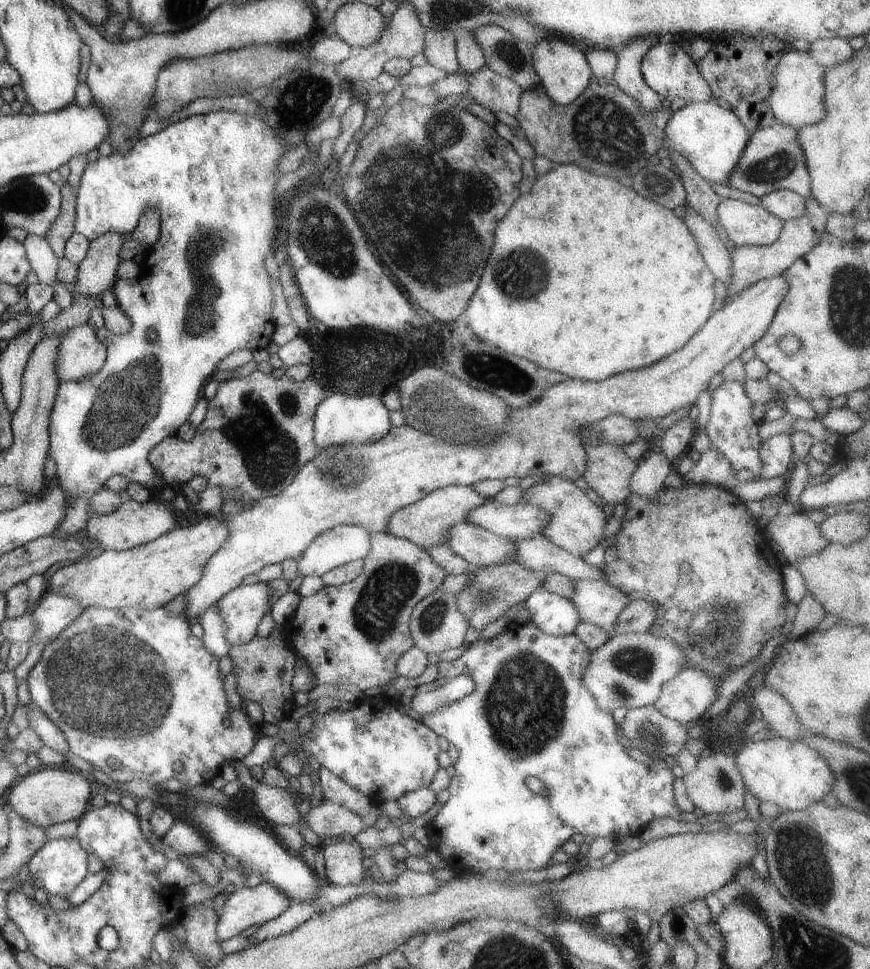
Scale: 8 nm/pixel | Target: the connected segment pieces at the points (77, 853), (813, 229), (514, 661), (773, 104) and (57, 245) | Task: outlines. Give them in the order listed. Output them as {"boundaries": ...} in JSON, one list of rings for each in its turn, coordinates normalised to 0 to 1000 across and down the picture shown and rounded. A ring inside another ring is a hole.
{"boundaries":[[[[69,865],[67,867],[53,868],[52,871],[36,883],[36,886],[30,893],[29,904],[43,915],[49,917],[52,923],[76,927],[100,903],[100,881],[91,874],[86,865]]],[[[929,203],[924,208],[925,218],[923,221],[917,225],[900,228],[899,237],[886,253],[845,255],[839,254],[840,250],[838,248],[833,248],[841,269],[841,291],[834,297],[836,305],[833,311],[837,311],[843,304],[859,295],[867,293],[870,289],[898,284],[916,266],[925,263],[937,252],[940,252],[943,245],[948,239],[946,236],[949,233],[953,218],[937,207],[934,203]]],[[[587,644],[577,654],[555,660],[549,658],[543,665],[537,666],[533,673],[517,683],[503,683],[499,690],[502,696],[499,700],[511,698],[513,702],[525,699],[525,696],[538,697],[545,705],[545,710],[536,718],[484,738],[483,745],[493,751],[501,760],[511,762],[528,774],[528,781],[521,789],[521,801],[514,813],[514,828],[507,832],[494,851],[490,852],[490,859],[495,869],[495,875],[500,877],[514,894],[525,901],[553,900],[559,898],[580,898],[587,905],[594,905],[603,899],[617,899],[626,897],[634,890],[634,882],[649,870],[657,866],[659,861],[675,861],[686,865],[700,865],[708,869],[714,864],[732,863],[747,848],[760,844],[770,844],[778,848],[787,848],[783,844],[783,837],[778,833],[772,819],[775,801],[768,792],[754,792],[731,786],[720,773],[709,766],[711,762],[710,748],[703,741],[703,737],[687,729],[684,720],[670,705],[669,697],[676,687],[677,672],[668,660],[657,653],[647,657],[636,657],[622,652],[613,644]],[[605,802],[617,803],[624,810],[626,819],[617,820],[610,817],[603,810]]],[[[907,50],[898,59],[889,74],[889,90],[882,107],[891,122],[891,128],[921,133],[941,126],[948,120],[946,109],[947,77],[949,70],[938,66],[929,54],[917,54]]],[[[76,187],[69,194],[68,222],[53,244],[49,245],[67,267],[74,265],[72,254],[77,251],[78,245],[85,239],[86,225],[87,200],[84,199],[82,192]]]]}

